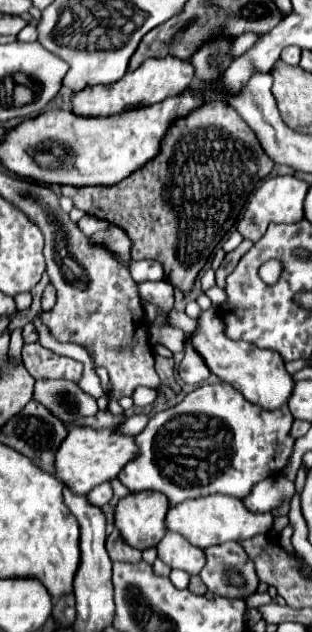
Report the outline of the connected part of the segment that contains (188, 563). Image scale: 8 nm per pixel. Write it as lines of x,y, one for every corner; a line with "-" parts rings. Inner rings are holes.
167,532
157,550
163,562
167,562
171,568
185,570
187,574
199,574
207,562
205,552
177,532

